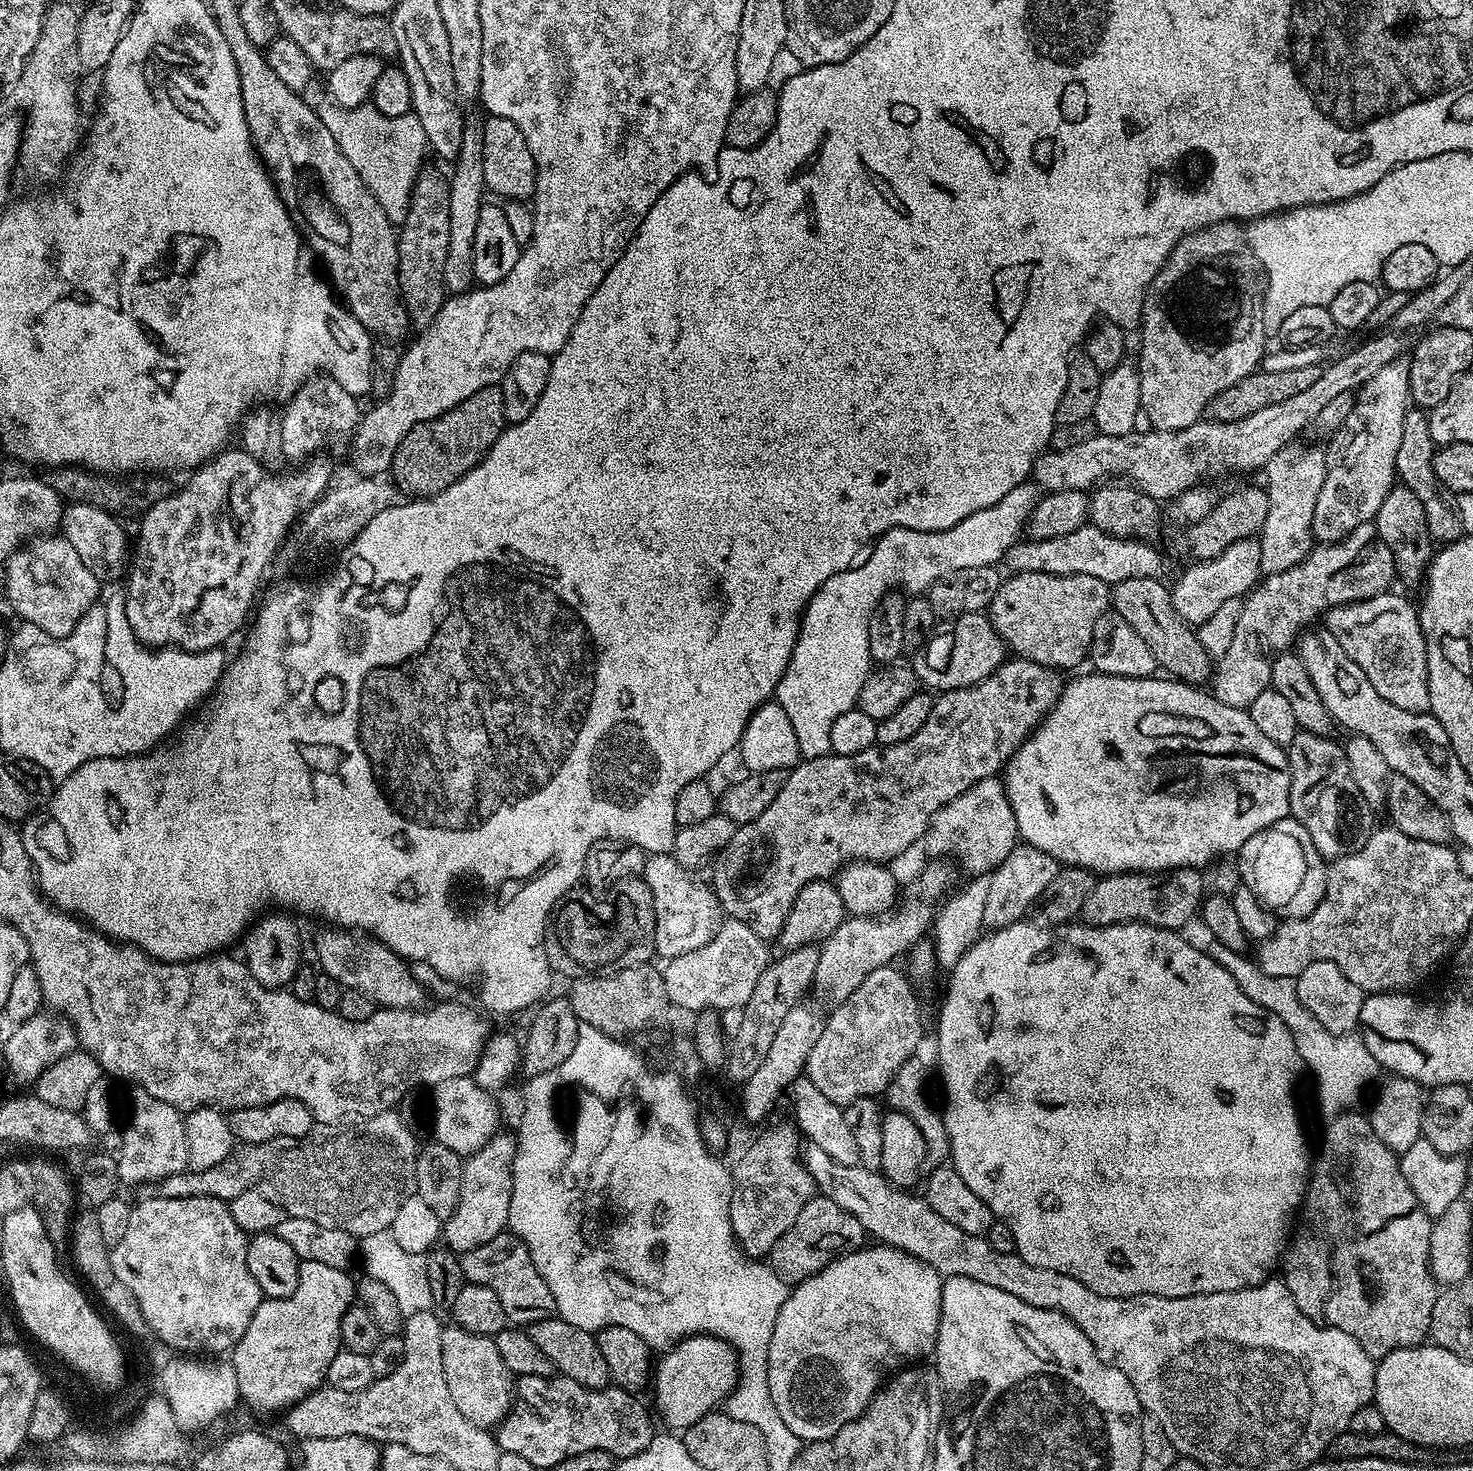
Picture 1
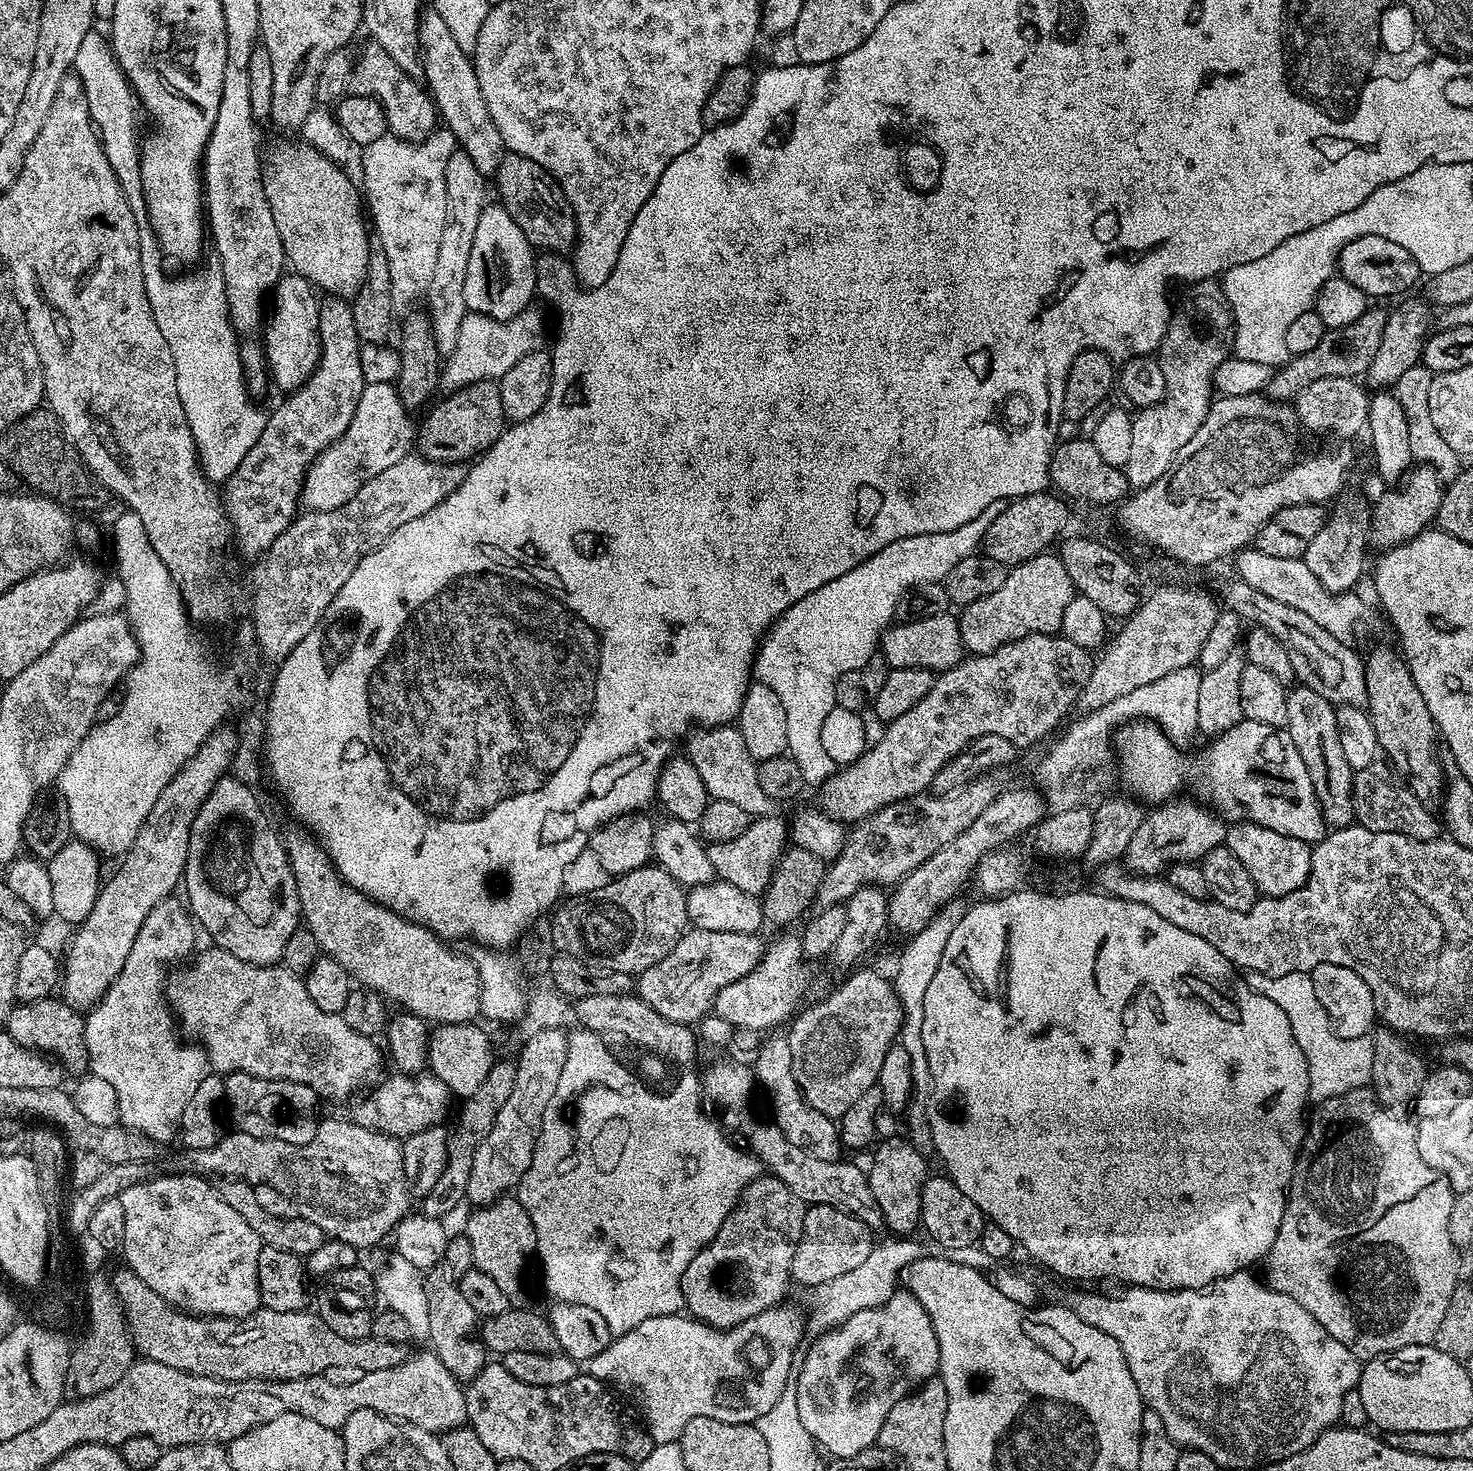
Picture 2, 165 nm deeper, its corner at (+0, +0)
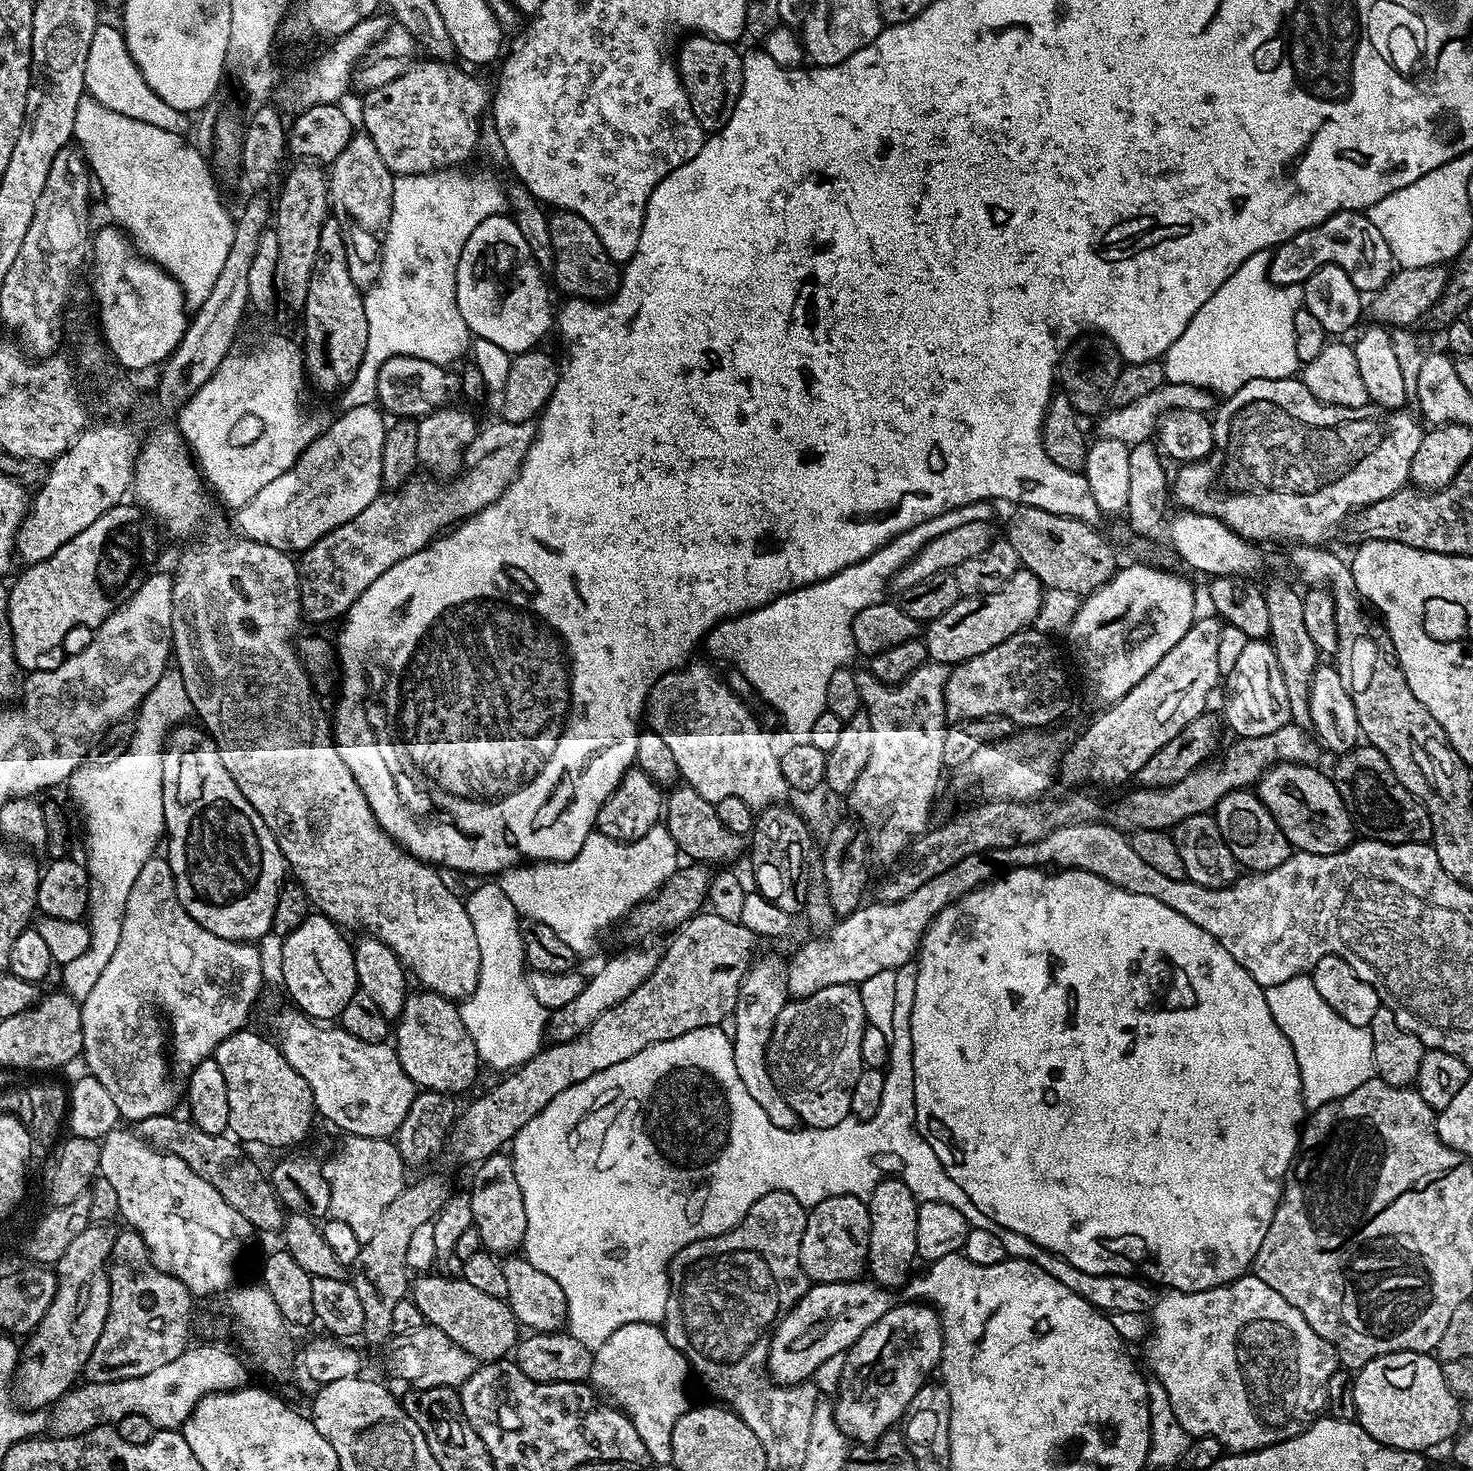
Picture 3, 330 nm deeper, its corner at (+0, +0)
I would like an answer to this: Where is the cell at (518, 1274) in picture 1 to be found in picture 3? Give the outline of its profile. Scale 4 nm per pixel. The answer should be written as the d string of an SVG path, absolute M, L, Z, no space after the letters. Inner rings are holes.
M503 1151L479 1161L475 1165L476 1177L470 1187L470 1206L474 1210L473 1225L480 1235L480 1243L493 1254L512 1254L524 1243L526 1234L526 1202L522 1202L522 1190L518 1190L518 1178L514 1178L511 1155Z

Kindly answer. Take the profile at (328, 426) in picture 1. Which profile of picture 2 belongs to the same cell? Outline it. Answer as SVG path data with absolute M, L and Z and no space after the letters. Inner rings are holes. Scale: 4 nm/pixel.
M295 270L281 276L271 293L270 315L262 332L262 343L271 383L276 383L281 393L296 391L314 374L320 361L320 300L314 285Z

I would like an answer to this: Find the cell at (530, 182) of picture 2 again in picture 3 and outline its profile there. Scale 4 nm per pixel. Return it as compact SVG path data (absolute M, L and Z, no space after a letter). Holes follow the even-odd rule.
M560 210L549 215L548 225L550 226L550 246L552 247L550 272L551 275L556 275L557 282L568 291L567 295L578 300L594 300L597 302L604 302L611 298L620 288L622 272L616 261L610 258L606 246L602 246L598 234L594 234L590 222L586 222L586 218L582 218L578 214Z

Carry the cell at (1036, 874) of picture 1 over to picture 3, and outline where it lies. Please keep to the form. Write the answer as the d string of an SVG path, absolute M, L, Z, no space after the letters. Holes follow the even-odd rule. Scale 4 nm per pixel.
M1291 722L1274 734L1262 734L1262 738L1242 736L1233 741L1224 753L1219 753L1220 760L1213 759L1201 764L1186 774L1182 782L1165 788L1137 787L1137 792L1117 802L1114 817L1116 827L1125 834L1138 830L1171 830L1186 818L1194 818L1203 812L1211 813L1226 794L1251 789L1261 776L1276 765L1312 766L1322 753L1321 745L1301 725Z

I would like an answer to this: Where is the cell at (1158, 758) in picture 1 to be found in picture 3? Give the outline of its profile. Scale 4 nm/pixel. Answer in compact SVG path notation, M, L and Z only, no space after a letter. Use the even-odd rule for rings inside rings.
M1276 765L1260 777L1258 795L1293 849L1310 854L1334 854L1352 843L1354 825L1331 775L1318 769L1307 765Z

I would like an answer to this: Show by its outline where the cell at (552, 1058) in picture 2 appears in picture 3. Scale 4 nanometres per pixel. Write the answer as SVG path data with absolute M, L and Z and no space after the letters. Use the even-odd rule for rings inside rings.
M650 945L630 946L628 947L630 949L604 963L593 977L589 977L582 992L574 998L574 1001L551 1011L547 1025L547 1037L553 1043L564 1043L580 1036L593 1024L594 1019L598 1018L606 1009L617 1005L623 998L632 994L657 968L657 962L662 955L659 947Z

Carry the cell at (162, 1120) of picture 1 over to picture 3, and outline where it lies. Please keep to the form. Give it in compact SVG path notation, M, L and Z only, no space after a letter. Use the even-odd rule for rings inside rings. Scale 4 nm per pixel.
M152 855L146 866L142 866L134 881L134 890L130 890L130 898L126 898L118 950L114 950L114 958L110 958L106 970L102 970L98 982L94 982L94 990L90 990L80 1004L84 1039L82 1060L88 1063L87 1071L110 1090L110 1098L114 1098L125 1121L167 1116L175 1109L172 1107L176 1104L176 1084L168 1077L164 1028L156 1008L161 1008L172 1023L172 1048L176 1051L177 1062L184 1070L198 1066L198 1062L209 1059L230 1034L247 1025L244 1023L264 984L264 960L256 948L259 947L252 942L218 938L218 934L210 934L210 930L194 922L178 898L174 874L163 855Z

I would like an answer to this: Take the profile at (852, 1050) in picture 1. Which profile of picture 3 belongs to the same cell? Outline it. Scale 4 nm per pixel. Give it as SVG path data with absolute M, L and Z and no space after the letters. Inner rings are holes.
M854 984L826 986L809 996L789 999L774 1022L768 1043L768 1069L774 1086L790 1102L797 1117L809 1128L838 1126L851 1113L850 1094L858 1074L864 1069L862 1062L862 1034L869 1025L866 1010L862 1008L862 994Z

